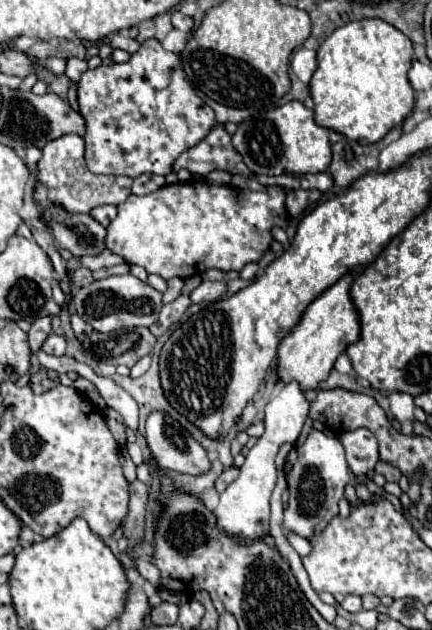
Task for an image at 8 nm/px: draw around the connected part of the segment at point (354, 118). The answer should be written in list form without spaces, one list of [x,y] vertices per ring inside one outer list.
[[[360,19],[338,27],[318,47],[318,69],[310,81],[310,95],[314,99],[314,121],[360,143],[380,141],[392,127],[402,123],[414,107],[414,89],[408,81],[410,65],[412,43],[394,25],[382,19]]]

